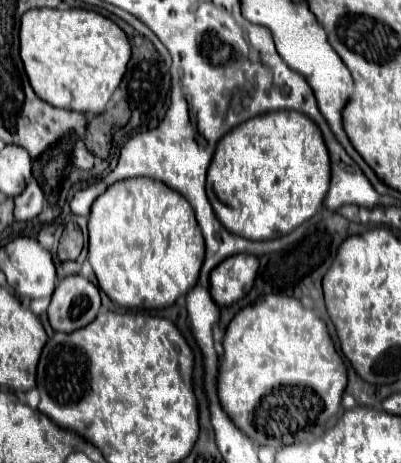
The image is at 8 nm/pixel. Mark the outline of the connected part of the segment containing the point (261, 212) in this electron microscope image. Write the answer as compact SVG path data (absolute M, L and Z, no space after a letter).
M281 110L255 116L219 140L207 172L207 196L229 232L269 240L307 222L323 206L329 180L329 150L319 126L297 110Z

